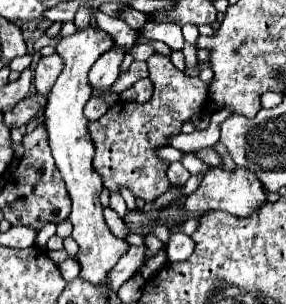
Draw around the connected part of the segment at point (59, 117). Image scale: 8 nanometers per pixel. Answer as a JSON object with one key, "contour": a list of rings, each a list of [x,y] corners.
{"contour":[[[87,27],[77,31],[71,37],[63,37],[57,45],[57,55],[65,61],[65,67],[53,85],[47,105],[45,105],[45,125],[49,131],[49,145],[53,151],[53,159],[57,169],[61,171],[69,197],[73,201],[71,209],[71,223],[73,223],[73,239],[79,245],[79,263],[81,263],[81,277],[99,285],[105,281],[105,273],[117,263],[117,259],[131,247],[125,239],[115,237],[105,219],[103,207],[99,203],[99,195],[103,189],[103,179],[93,171],[93,139],[89,139],[89,119],[83,115],[87,101],[91,99],[91,89],[87,81],[87,73],[93,63],[113,47],[113,39],[101,31],[99,27]]]}

